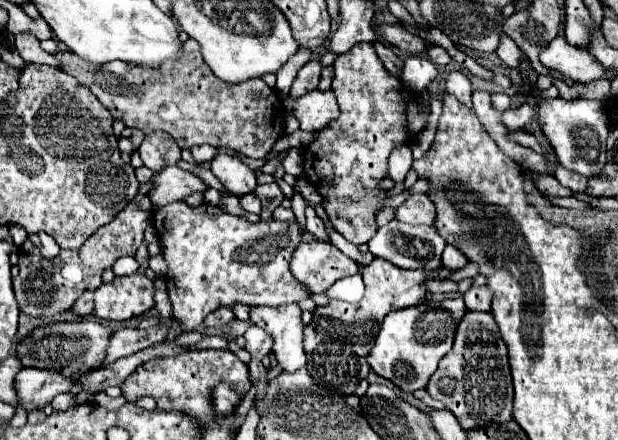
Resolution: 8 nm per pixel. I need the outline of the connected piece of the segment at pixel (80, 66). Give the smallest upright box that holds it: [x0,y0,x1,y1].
[54,39,284,159]

